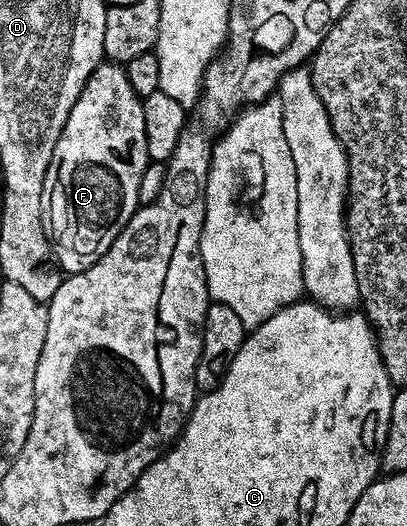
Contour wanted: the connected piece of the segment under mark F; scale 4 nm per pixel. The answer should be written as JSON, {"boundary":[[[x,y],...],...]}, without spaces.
{"boundary":[[[102,61],[99,66],[91,73],[89,80],[85,82],[85,88],[79,93],[75,105],[71,105],[71,113],[59,133],[59,141],[55,141],[55,149],[51,153],[51,161],[47,165],[47,177],[43,181],[43,193],[41,194],[41,217],[45,221],[45,236],[49,239],[51,255],[59,264],[62,272],[74,275],[80,271],[87,270],[91,265],[111,249],[115,237],[127,225],[127,221],[135,214],[139,206],[137,198],[139,197],[139,181],[145,172],[145,166],[151,162],[147,153],[147,137],[143,133],[143,100],[131,89],[131,81],[127,81],[127,73],[124,66],[118,65],[112,61]]]}

